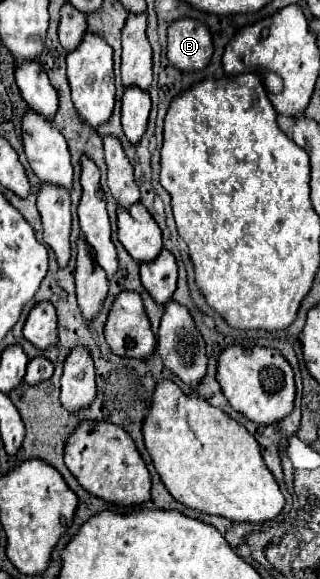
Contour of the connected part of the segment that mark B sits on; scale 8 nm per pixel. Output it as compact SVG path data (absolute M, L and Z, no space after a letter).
M197 20L173 22L167 30L167 60L181 72L203 70L213 54L209 30Z

